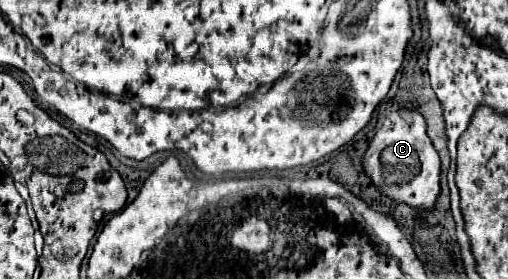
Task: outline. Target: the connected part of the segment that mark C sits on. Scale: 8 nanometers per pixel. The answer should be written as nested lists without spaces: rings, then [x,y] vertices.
[[[407,108],[391,112],[369,142],[363,156],[363,172],[389,200],[433,212],[441,194],[441,160],[425,130],[425,118],[419,112]]]

